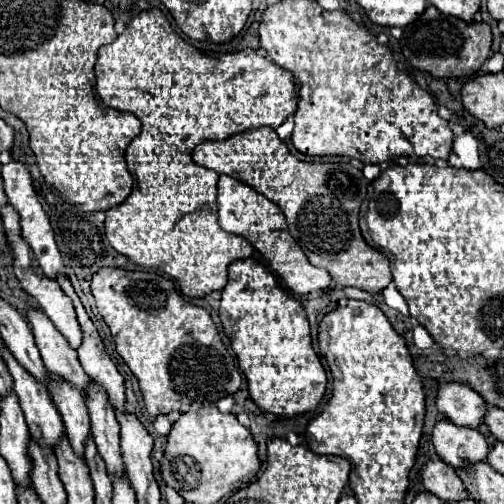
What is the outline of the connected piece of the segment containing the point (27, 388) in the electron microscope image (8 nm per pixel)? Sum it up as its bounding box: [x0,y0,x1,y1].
[2,346,64,448]

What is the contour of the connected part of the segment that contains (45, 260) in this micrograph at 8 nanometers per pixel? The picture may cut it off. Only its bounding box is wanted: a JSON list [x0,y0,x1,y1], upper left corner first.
[2,162,64,278]

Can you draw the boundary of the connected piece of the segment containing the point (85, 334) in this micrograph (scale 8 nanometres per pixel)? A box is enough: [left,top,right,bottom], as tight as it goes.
[58,274,126,410]

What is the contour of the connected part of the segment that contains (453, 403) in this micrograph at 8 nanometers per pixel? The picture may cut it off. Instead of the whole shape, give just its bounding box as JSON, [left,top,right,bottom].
[436,384,488,428]

